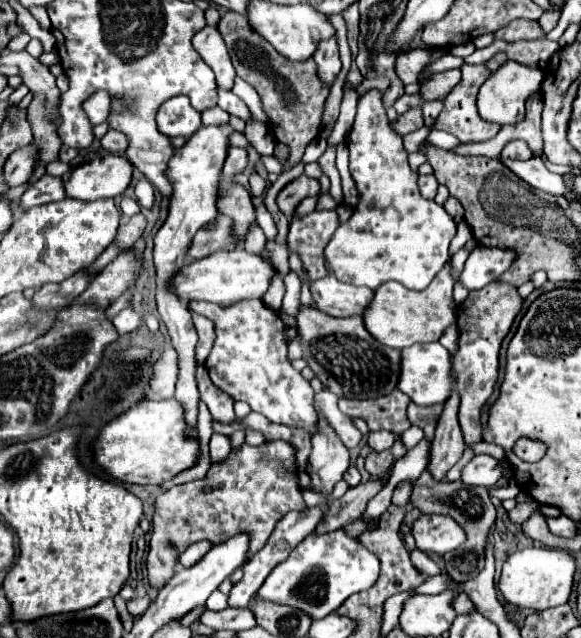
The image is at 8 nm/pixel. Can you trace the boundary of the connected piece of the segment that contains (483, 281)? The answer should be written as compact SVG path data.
M475 246L461 272L461 284L468 290L478 290L496 280L511 266L515 256L509 250L493 250Z

